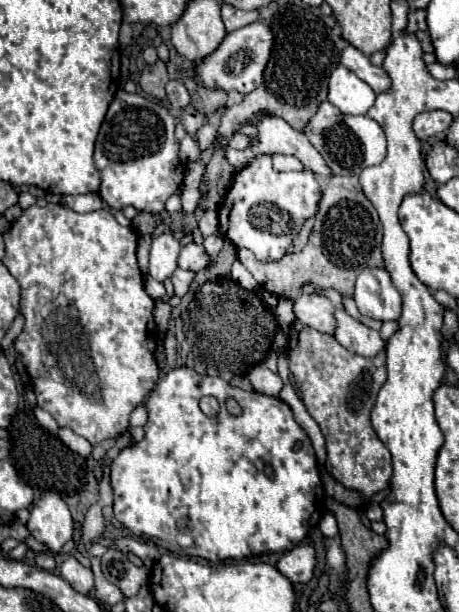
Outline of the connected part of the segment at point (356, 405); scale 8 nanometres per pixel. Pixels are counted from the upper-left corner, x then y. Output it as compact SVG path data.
M301 322L291 324L287 344L289 368L299 388L299 396L319 424L327 446L327 470L345 488L371 496L383 490L393 474L391 454L375 434L369 414L377 398L377 390L385 384L385 350L365 358L343 348L331 334L321 334Z

